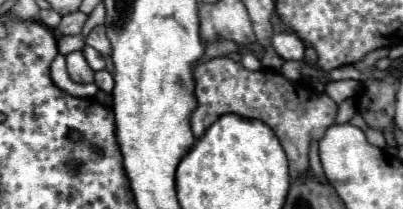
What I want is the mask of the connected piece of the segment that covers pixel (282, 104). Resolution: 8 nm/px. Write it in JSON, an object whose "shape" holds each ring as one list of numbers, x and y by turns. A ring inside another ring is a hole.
{"shape":[[213,58,213,60,207,60,203,64,197,64,195,70,193,70,193,76,195,76,195,96,197,96,197,102,199,102,197,110,191,116,191,128,193,128,195,138,203,136,203,132,225,114,237,114,237,116,243,116,243,118,255,118,255,120,265,122,275,132,275,136,281,140,281,146,283,146,283,150,285,150,285,154,289,158,289,170,293,170,291,178,303,178,307,174,311,142,321,140,325,136,325,130,335,122,337,104,327,94,317,94,315,90,305,86,301,96,299,96,297,84,287,80,283,74,277,74,277,72,271,72,271,70,251,72,251,70,243,68,241,62,235,62,231,58]]}

